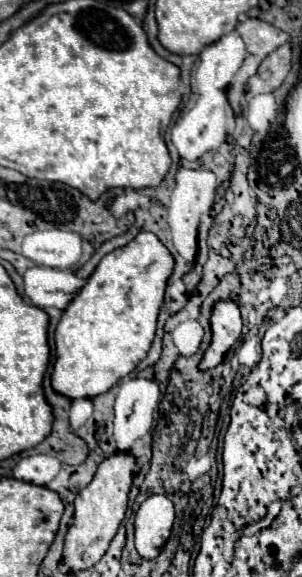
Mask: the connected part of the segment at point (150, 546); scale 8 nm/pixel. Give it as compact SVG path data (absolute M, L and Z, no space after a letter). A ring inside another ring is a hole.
M164 494L148 496L136 512L136 550L142 558L154 560L170 538L174 504Z

